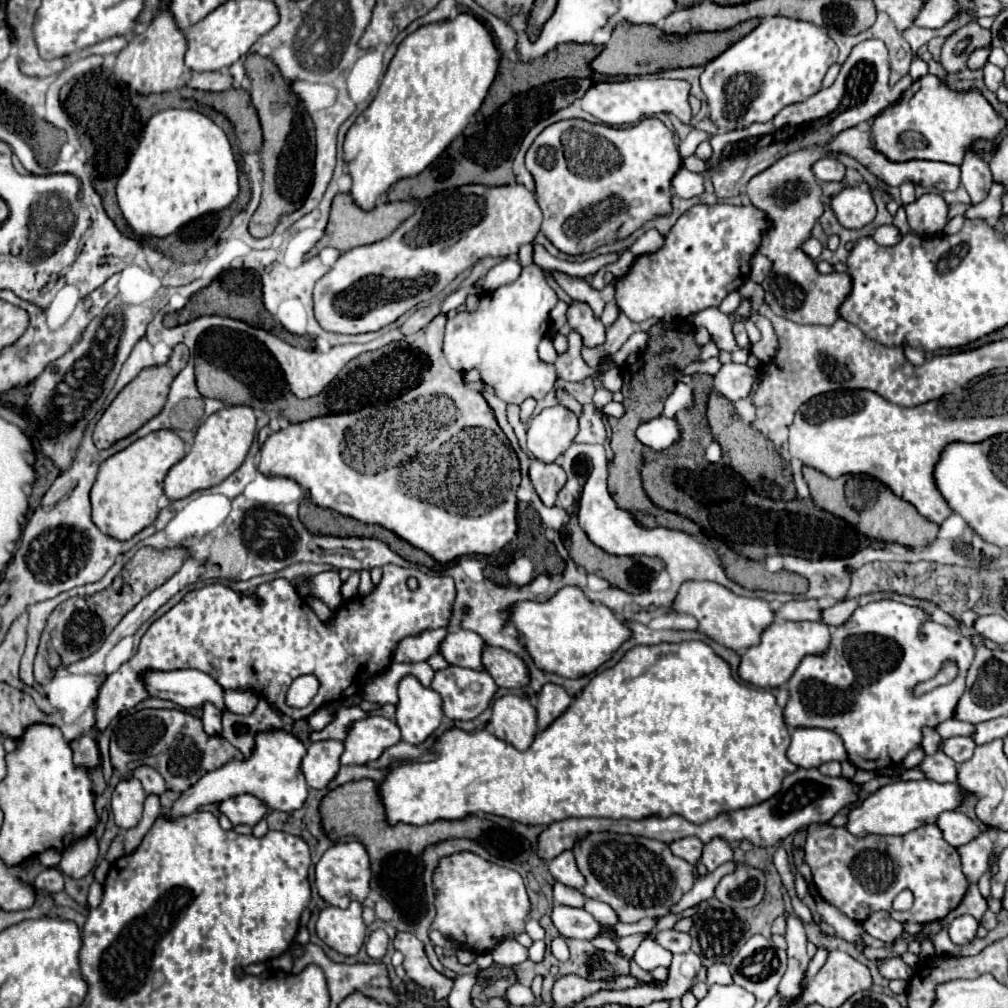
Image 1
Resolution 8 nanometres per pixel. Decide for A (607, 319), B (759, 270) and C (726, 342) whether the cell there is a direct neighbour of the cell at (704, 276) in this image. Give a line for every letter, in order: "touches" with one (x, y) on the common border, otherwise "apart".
A: touches (618, 307)
B: touches (749, 264)
C: touches (701, 309)

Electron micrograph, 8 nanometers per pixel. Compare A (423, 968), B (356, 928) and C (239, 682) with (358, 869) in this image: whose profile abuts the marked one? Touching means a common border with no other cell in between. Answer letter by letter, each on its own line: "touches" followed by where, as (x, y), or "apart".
A: apart
B: touches (344, 907)
C: apart

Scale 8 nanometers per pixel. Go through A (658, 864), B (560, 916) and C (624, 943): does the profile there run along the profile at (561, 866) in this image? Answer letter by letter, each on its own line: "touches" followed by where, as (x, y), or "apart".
A: touches (578, 869)
B: apart
C: apart

